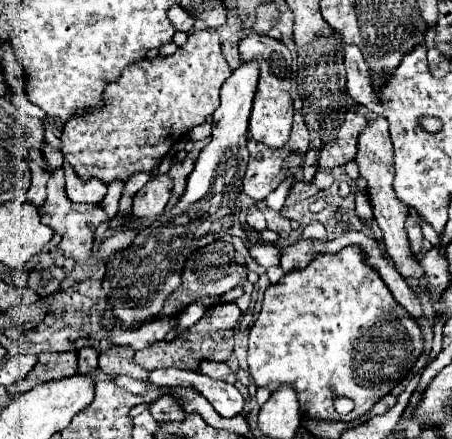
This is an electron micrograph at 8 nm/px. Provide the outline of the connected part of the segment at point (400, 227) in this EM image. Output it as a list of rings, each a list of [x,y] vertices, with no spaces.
[[[383,116],[375,118],[373,122],[369,122],[363,130],[363,134],[359,136],[359,150],[355,156],[355,162],[359,164],[359,172],[361,176],[367,180],[367,192],[369,192],[369,202],[373,206],[373,216],[379,224],[379,228],[383,230],[383,240],[387,246],[387,254],[393,258],[397,272],[409,280],[409,288],[417,294],[425,294],[427,292],[427,278],[425,272],[419,264],[419,260],[413,256],[411,246],[409,246],[409,238],[405,232],[405,220],[409,214],[409,206],[405,206],[405,202],[399,202],[399,198],[393,192],[393,178],[395,178],[395,168],[393,168],[393,144],[389,138],[389,124]]]

